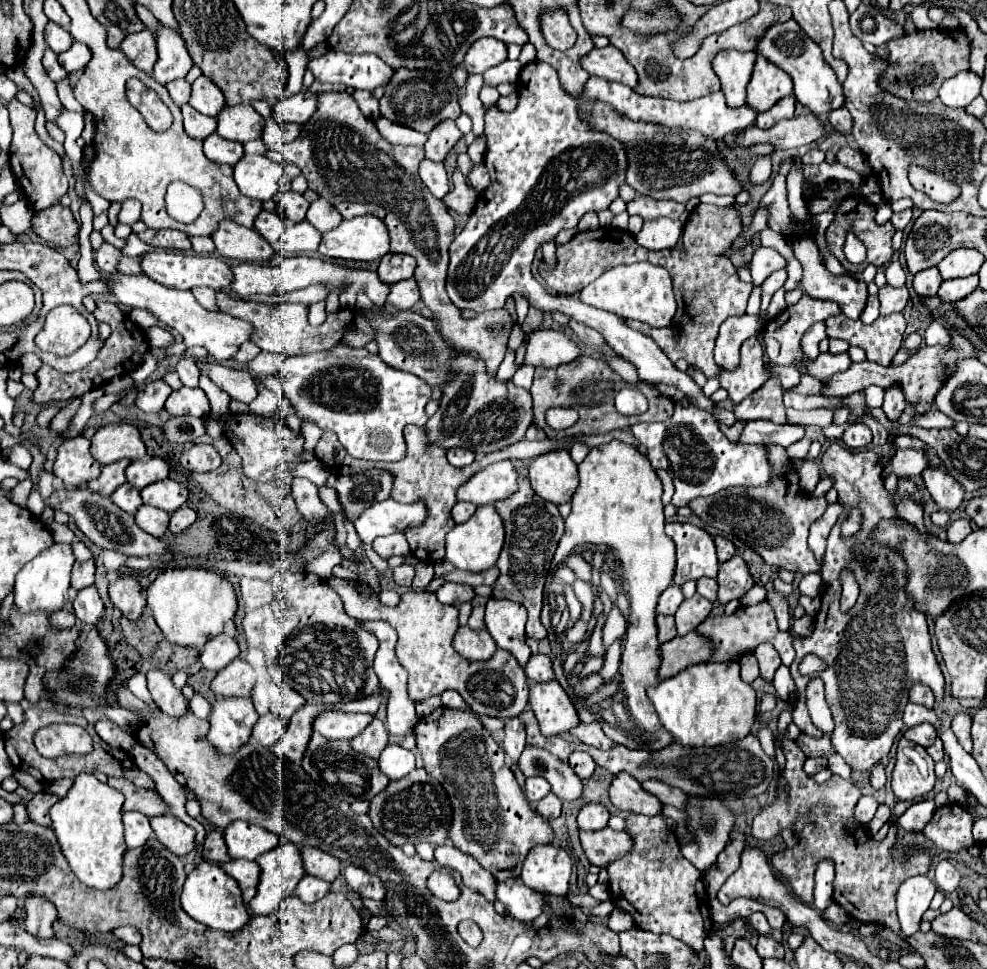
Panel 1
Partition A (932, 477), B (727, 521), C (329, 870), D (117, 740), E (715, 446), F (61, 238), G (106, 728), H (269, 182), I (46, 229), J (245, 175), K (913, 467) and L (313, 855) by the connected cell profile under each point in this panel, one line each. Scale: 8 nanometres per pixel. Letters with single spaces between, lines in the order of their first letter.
A
B
C L
D G
E
F I
H J
K

